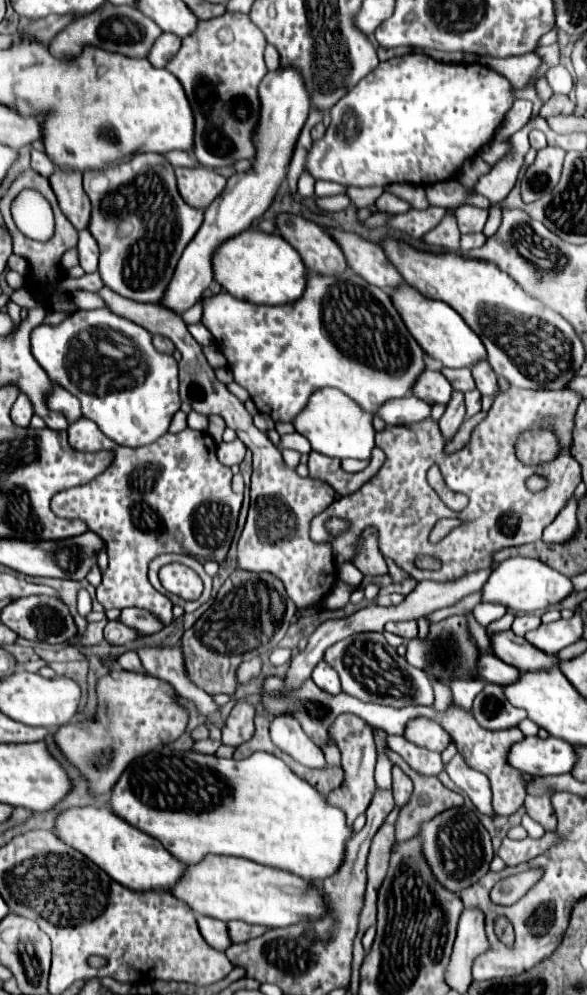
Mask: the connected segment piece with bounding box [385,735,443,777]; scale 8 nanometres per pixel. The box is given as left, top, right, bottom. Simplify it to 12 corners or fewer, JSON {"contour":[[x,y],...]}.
{"contour":[[385,735],[399,753],[421,775],[443,771],[441,755],[415,747],[401,735]]}

